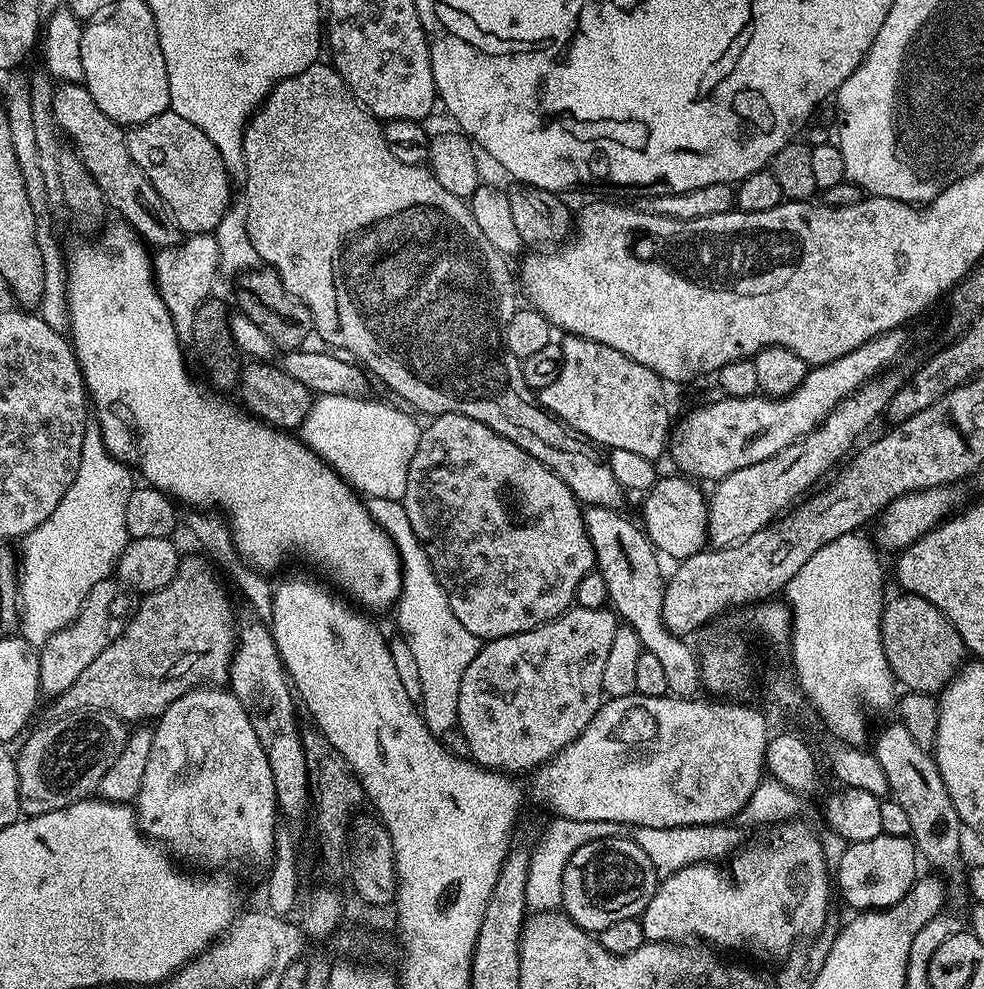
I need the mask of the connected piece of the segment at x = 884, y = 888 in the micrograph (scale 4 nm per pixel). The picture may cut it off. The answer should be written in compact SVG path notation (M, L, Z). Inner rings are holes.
M885 836L849 843L841 865L834 869L834 884L840 887L852 910L879 910L900 901L918 879L916 845L907 836Z

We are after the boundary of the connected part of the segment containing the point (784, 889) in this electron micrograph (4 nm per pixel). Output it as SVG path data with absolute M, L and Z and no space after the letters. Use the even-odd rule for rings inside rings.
M784 822L775 829L777 831L768 840L768 848L748 848L737 851L731 859L732 876L719 863L705 862L699 864L688 864L685 868L663 877L656 885L656 893L650 898L646 910L639 917L640 929L644 931L644 939L648 942L688 942L704 941L709 945L720 948L733 948L736 952L749 952L752 956L757 956L760 960L776 960L787 957L793 948L797 947L798 942L803 936L807 938L816 938L821 935L824 928L824 919L828 916L828 884L830 888L830 869L826 864L826 858L823 857L820 837L816 832L812 833L804 824L798 822Z

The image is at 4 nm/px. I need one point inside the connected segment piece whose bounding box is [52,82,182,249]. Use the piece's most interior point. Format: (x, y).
(103, 145)

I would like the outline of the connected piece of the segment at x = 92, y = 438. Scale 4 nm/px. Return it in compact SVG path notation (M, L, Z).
M89 427L88 433L82 438L82 458L78 462L78 474L74 478L74 482L66 490L66 494L62 494L62 502L58 502L58 506L54 506L54 514L50 514L50 518L46 518L46 522L42 522L42 526L38 526L23 537L21 548L18 548L18 575L20 577L20 632L25 640L32 643L33 646L39 646L49 640L49 638L58 630L62 630L66 625L71 624L76 616L80 613L82 602L86 602L86 594L90 594L90 590L94 586L98 586L98 582L109 579L113 575L116 563L120 560L122 550L128 544L130 539L126 530L126 502L130 498L134 487L133 469L124 464L118 458L114 458L110 454L110 450L104 445L104 439L100 433L99 427Z

